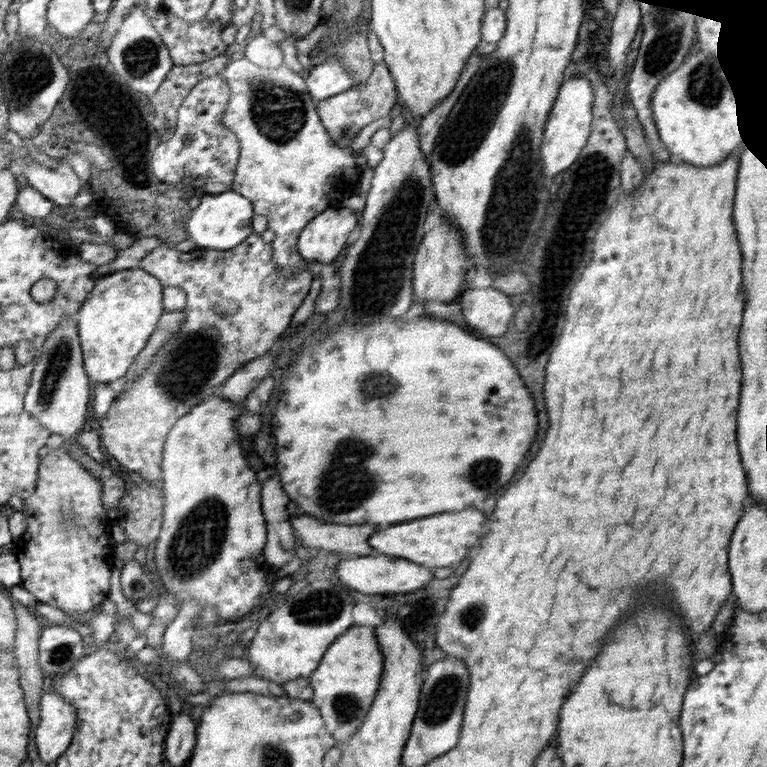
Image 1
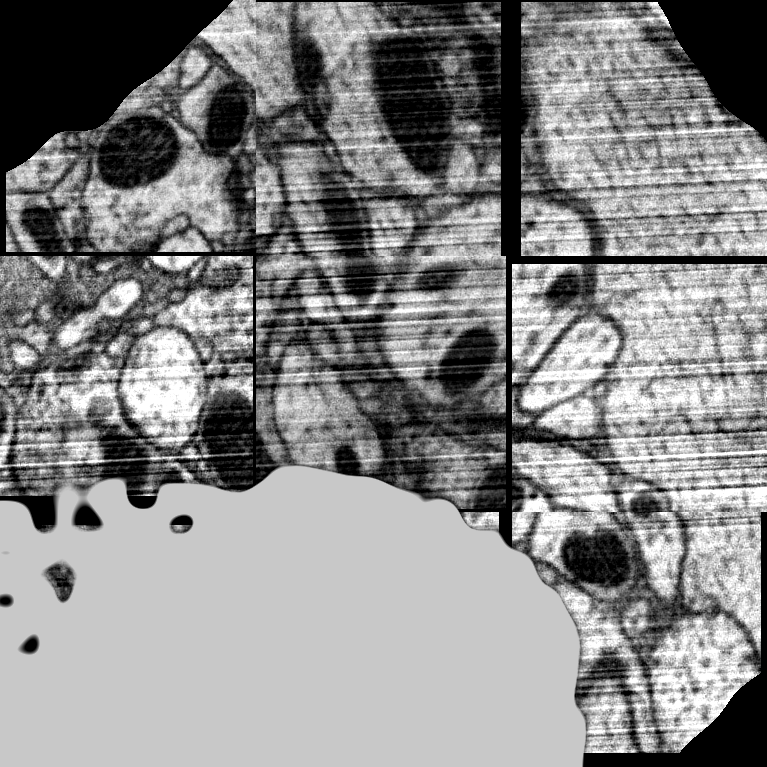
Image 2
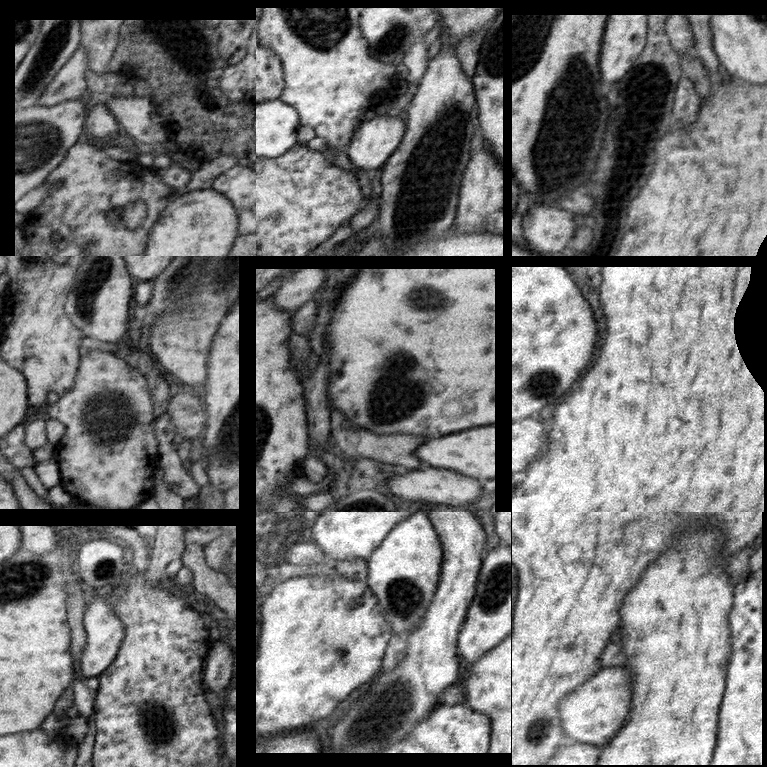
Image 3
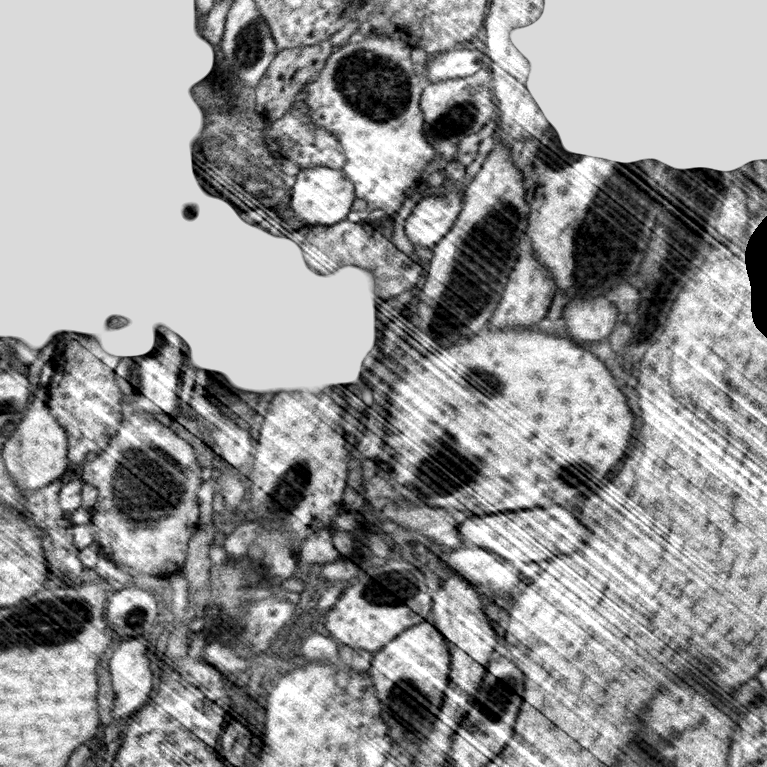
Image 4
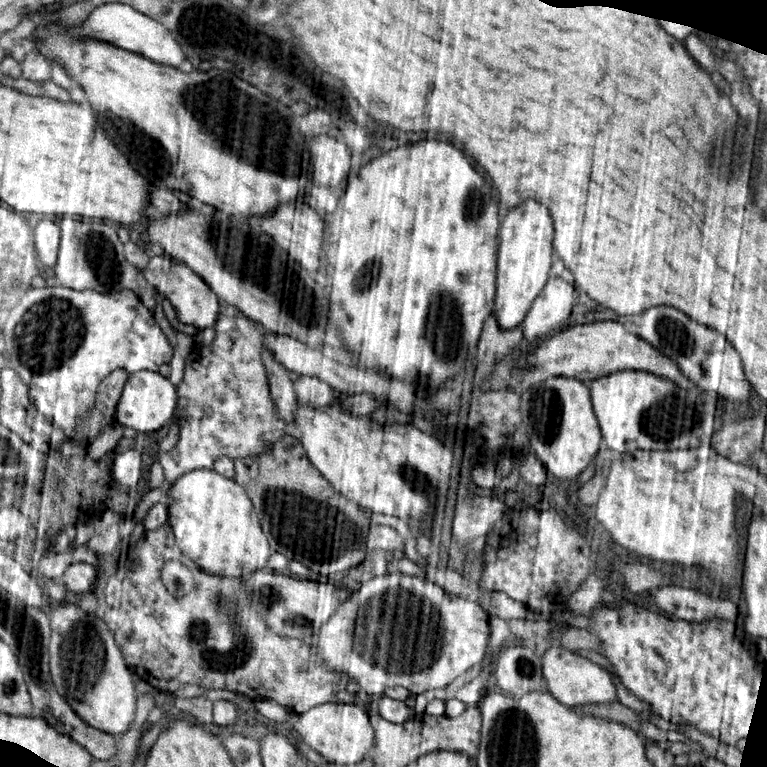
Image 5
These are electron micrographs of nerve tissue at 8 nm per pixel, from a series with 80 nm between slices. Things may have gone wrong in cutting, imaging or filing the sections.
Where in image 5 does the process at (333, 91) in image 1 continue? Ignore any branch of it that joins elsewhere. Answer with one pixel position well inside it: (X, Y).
(47, 238)

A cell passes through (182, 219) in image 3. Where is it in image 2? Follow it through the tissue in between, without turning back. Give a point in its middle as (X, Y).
(164, 383)

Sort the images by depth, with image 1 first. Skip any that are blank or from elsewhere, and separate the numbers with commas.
1, 3, 4, 5, 2

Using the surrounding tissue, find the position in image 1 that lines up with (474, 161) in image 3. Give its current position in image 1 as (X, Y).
(429, 254)

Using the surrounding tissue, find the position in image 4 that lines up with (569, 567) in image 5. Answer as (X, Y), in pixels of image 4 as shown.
(247, 641)

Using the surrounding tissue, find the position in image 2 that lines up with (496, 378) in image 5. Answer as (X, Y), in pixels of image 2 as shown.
(473, 440)

